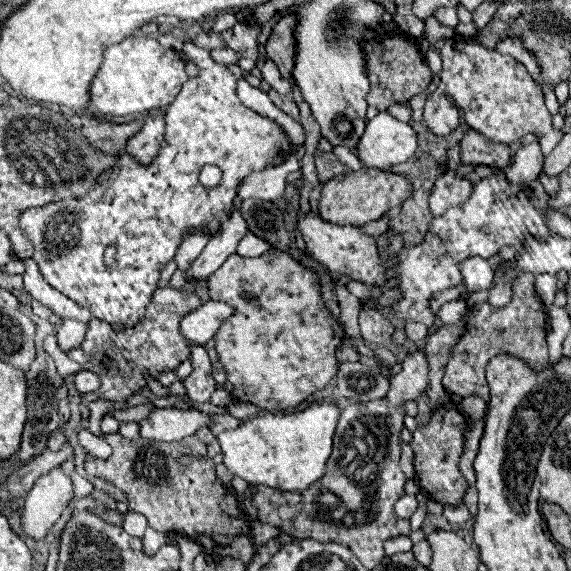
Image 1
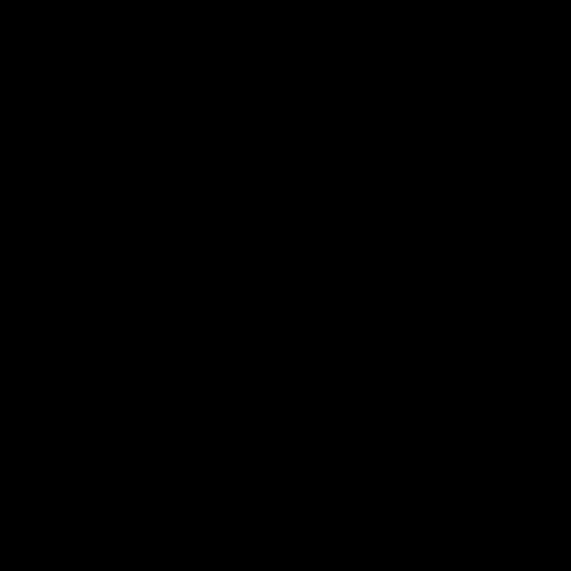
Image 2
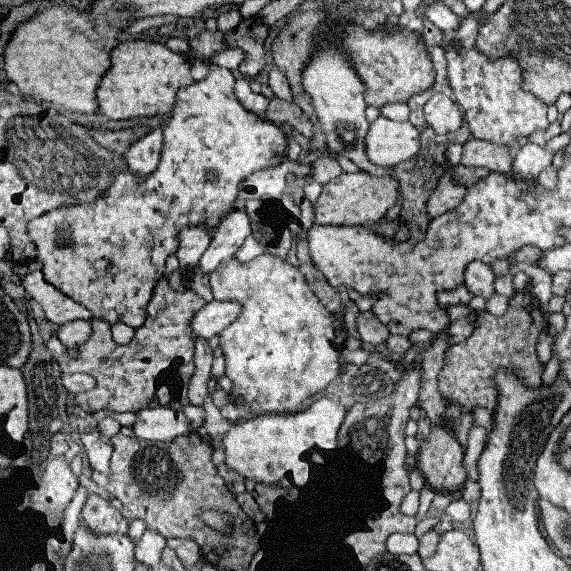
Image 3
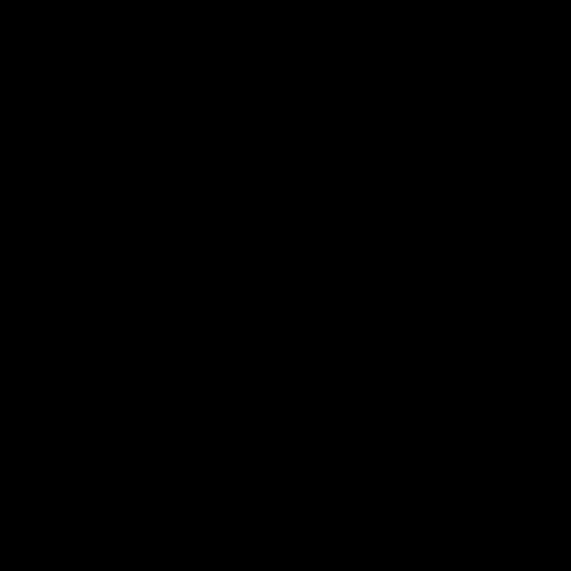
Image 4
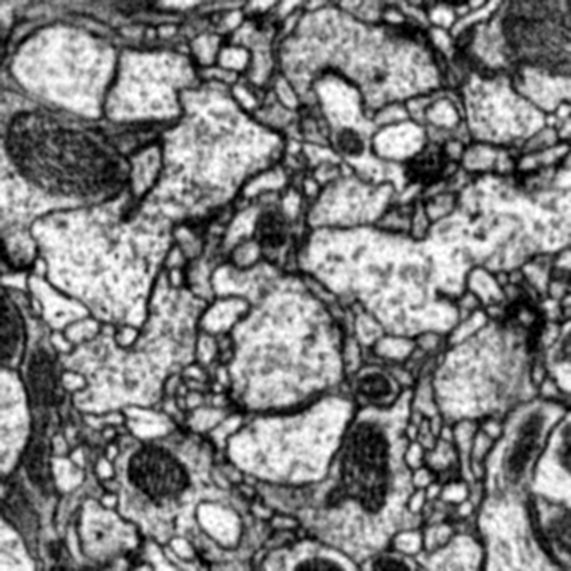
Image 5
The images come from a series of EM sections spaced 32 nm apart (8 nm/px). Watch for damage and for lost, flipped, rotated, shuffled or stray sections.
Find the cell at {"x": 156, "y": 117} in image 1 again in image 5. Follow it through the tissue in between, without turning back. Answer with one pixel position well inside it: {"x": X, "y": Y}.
{"x": 146, "y": 163}

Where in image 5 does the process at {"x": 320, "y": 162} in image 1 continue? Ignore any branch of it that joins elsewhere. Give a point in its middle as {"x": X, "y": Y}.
{"x": 324, "y": 173}

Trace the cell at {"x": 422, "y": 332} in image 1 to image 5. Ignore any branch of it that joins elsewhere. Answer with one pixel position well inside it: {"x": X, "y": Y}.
{"x": 428, "y": 342}

